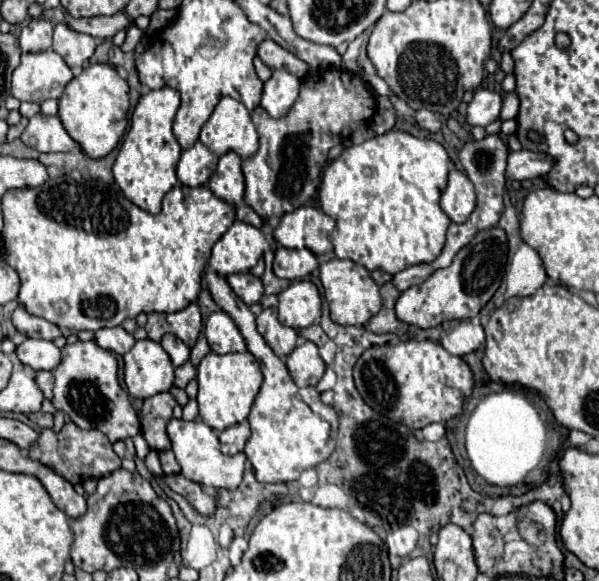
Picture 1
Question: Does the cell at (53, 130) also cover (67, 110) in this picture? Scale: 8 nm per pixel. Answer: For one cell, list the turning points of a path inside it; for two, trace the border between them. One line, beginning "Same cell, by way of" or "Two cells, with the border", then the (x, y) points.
Two cells, with the border (57, 115), (58, 118), (60, 118), (60, 120), (62, 121), (64, 128), (67, 129), (68, 134), (77, 142), (78, 148)

